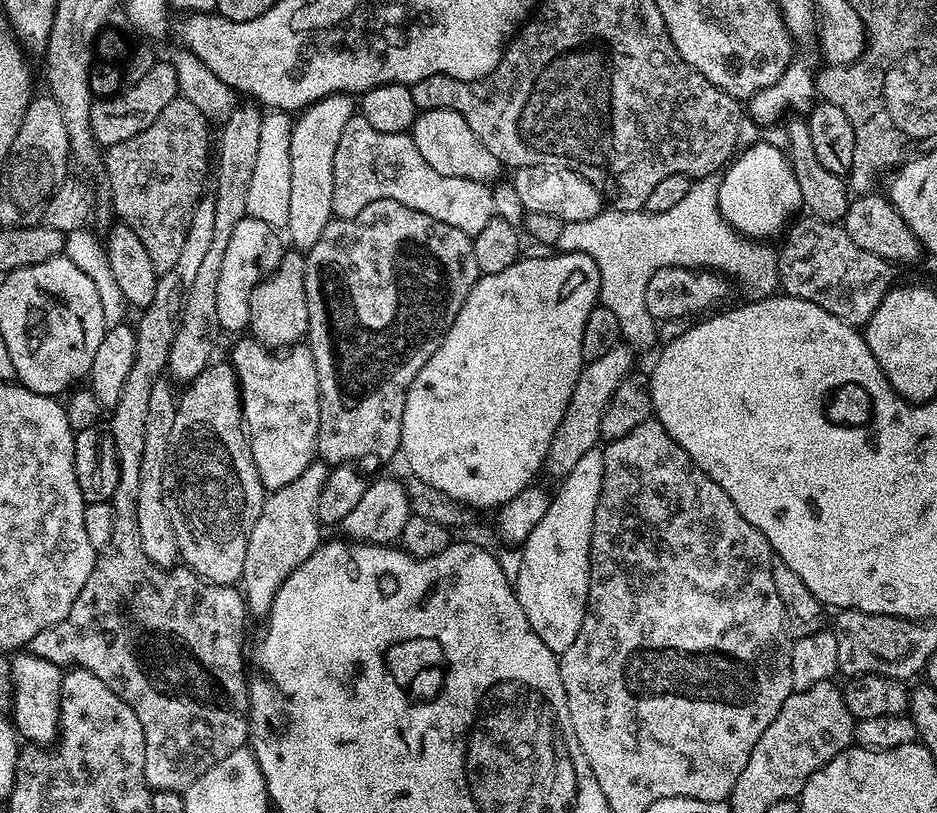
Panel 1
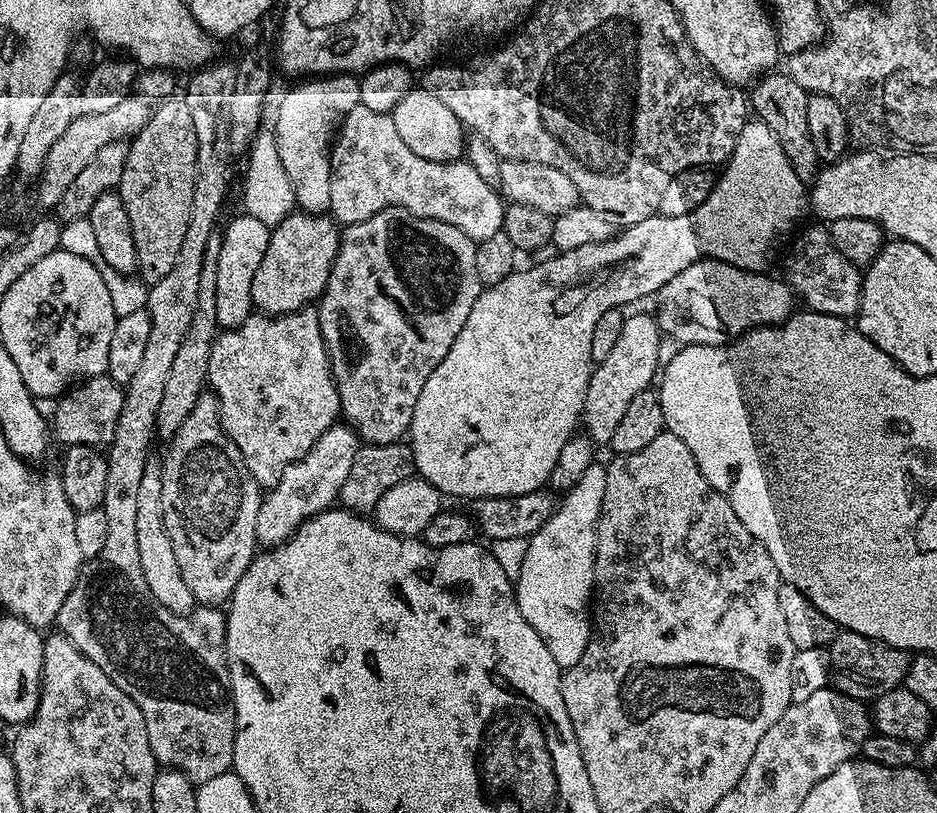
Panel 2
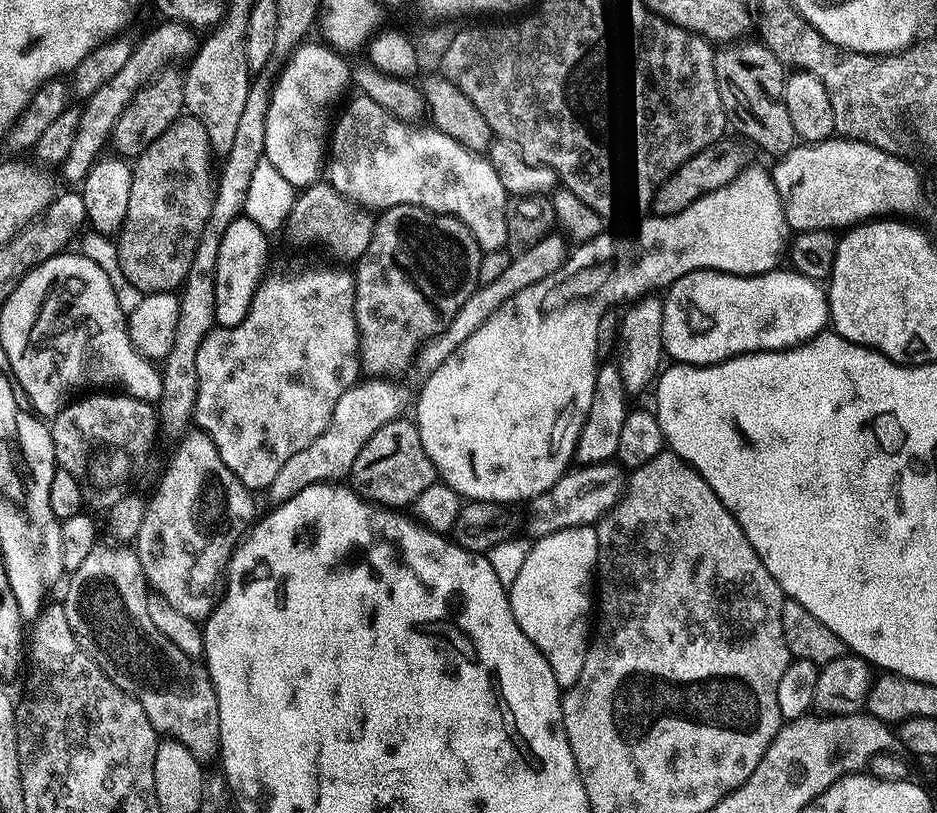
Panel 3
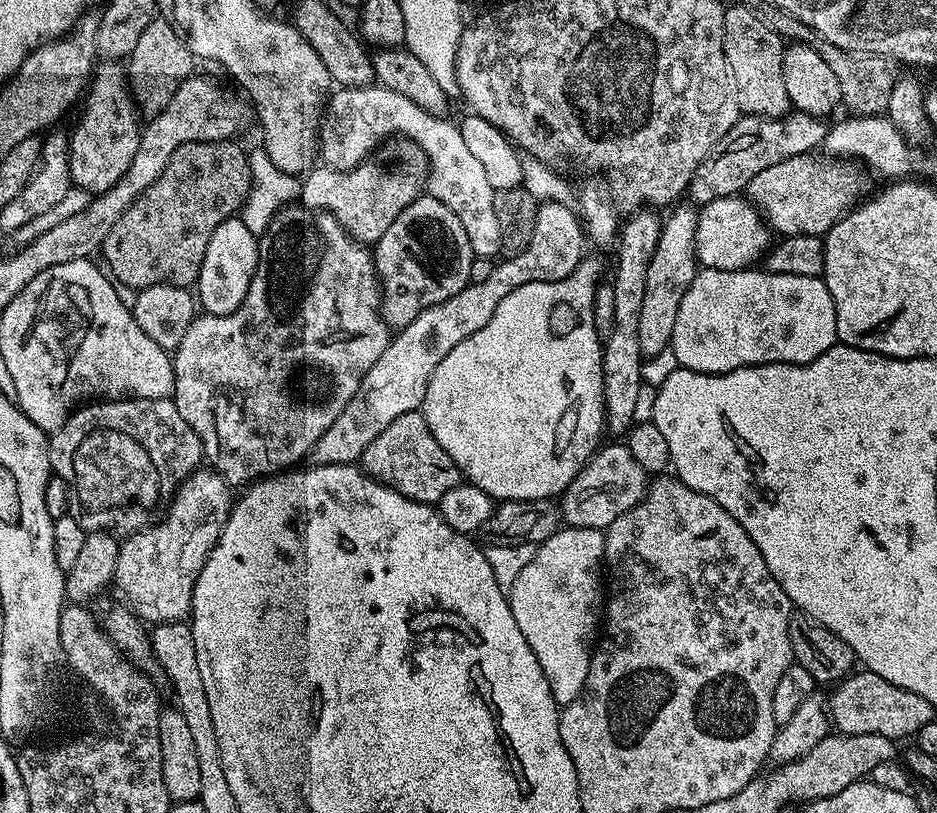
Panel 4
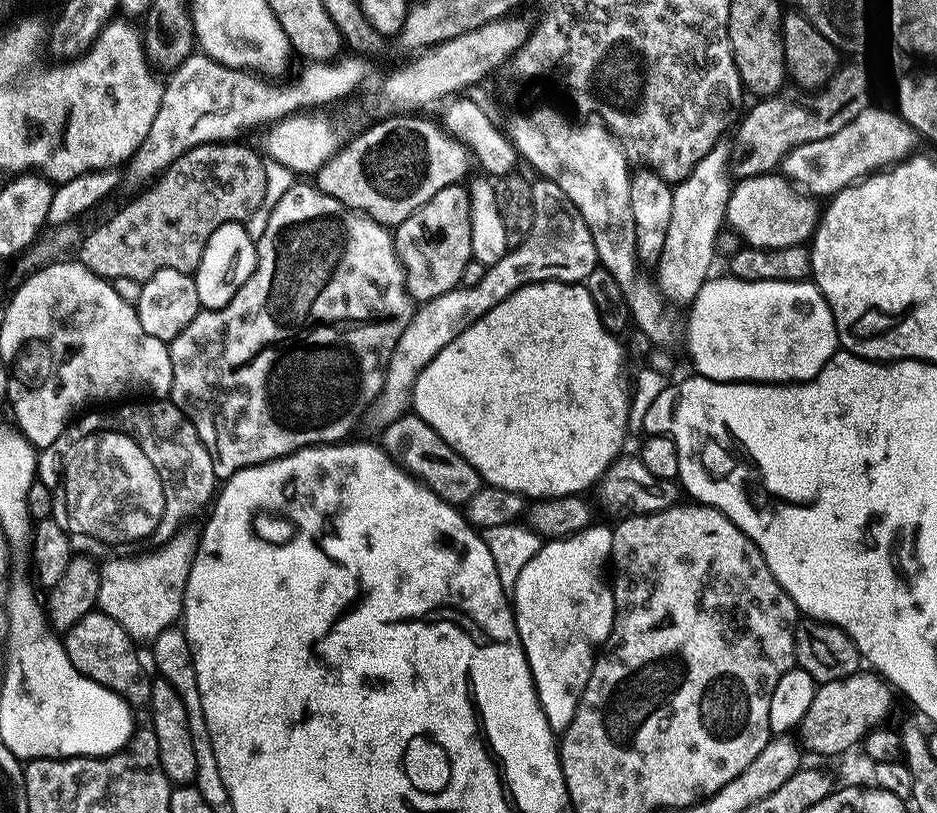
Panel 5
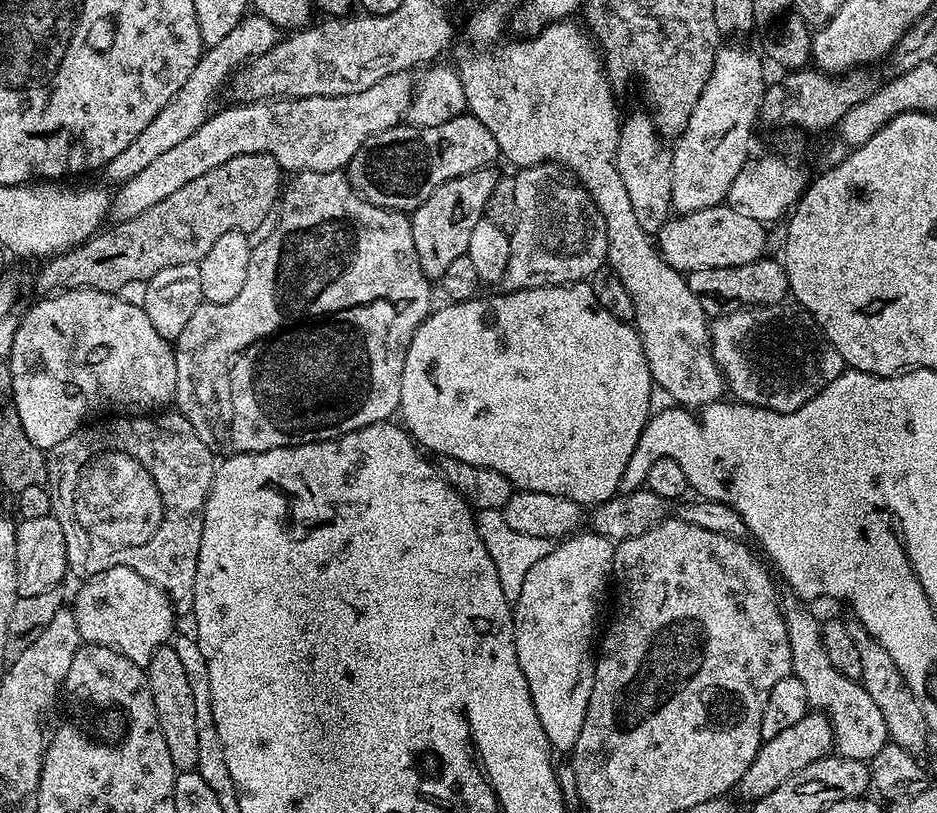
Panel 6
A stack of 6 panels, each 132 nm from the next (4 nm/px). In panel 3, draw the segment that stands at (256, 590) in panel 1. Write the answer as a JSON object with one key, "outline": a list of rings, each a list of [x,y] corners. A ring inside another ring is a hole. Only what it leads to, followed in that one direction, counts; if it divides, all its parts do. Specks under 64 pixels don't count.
{"outline":[[[368,378],[363,382],[357,382],[338,398],[338,406],[334,406],[334,414],[330,418],[330,426],[306,450],[298,450],[282,465],[282,470],[274,477],[274,482],[266,489],[266,496],[272,499],[273,505],[286,502],[298,494],[298,490],[306,490],[311,484],[326,484],[340,482],[351,477],[354,458],[358,458],[362,446],[386,422],[397,419],[404,408],[404,396],[395,388],[395,383],[384,378]]]}

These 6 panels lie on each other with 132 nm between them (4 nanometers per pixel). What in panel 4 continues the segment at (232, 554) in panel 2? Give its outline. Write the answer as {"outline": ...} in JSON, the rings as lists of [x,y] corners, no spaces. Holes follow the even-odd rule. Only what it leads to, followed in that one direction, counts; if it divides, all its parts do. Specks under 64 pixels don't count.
{"outline":[[[204,466],[185,478],[184,482],[171,497],[172,505],[168,513],[157,522],[153,528],[144,528],[136,532],[127,541],[121,543],[118,554],[118,566],[114,577],[114,588],[124,595],[123,603],[131,608],[141,621],[149,625],[180,622],[191,613],[192,595],[194,594],[194,582],[222,530],[226,526],[228,516],[232,513],[234,503],[233,489],[220,477],[219,472],[211,467]]]}

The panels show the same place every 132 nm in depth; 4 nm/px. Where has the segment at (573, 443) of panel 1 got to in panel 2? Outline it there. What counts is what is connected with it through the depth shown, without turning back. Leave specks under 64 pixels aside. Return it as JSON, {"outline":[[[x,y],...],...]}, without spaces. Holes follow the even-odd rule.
{"outline":[[[636,312],[633,316],[625,315],[620,336],[608,357],[602,358],[602,362],[593,367],[592,377],[586,386],[582,428],[593,445],[611,445],[614,429],[618,427],[619,420],[630,406],[631,399],[653,387],[662,364],[660,340],[662,341],[662,333],[656,325],[655,315],[648,313],[647,316],[644,312]]]}

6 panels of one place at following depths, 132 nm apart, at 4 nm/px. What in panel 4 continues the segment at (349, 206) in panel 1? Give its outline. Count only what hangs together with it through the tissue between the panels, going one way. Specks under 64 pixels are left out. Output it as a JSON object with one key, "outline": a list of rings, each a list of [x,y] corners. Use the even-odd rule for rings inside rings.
{"outline":[[[373,82],[364,87],[337,87],[329,95],[326,107],[322,112],[320,122],[320,135],[318,137],[318,156],[329,168],[356,168],[362,161],[369,159],[372,153],[384,143],[390,136],[406,136],[418,142],[428,159],[428,183],[427,195],[438,198],[462,222],[466,234],[470,238],[473,257],[501,255],[502,234],[498,231],[498,218],[494,214],[494,190],[490,181],[479,164],[478,158],[474,158],[473,152],[466,146],[466,138],[462,138],[459,127],[451,124],[443,115],[436,115],[418,106],[397,90],[390,90],[383,85]]]}

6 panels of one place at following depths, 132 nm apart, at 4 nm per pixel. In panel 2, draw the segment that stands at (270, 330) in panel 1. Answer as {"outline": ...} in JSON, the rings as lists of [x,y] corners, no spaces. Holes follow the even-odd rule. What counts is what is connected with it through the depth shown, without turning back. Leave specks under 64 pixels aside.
{"outline":[[[293,210],[271,229],[271,233],[262,266],[258,266],[254,274],[250,294],[253,305],[263,315],[288,316],[319,301],[340,249],[342,232],[331,215]]]}

